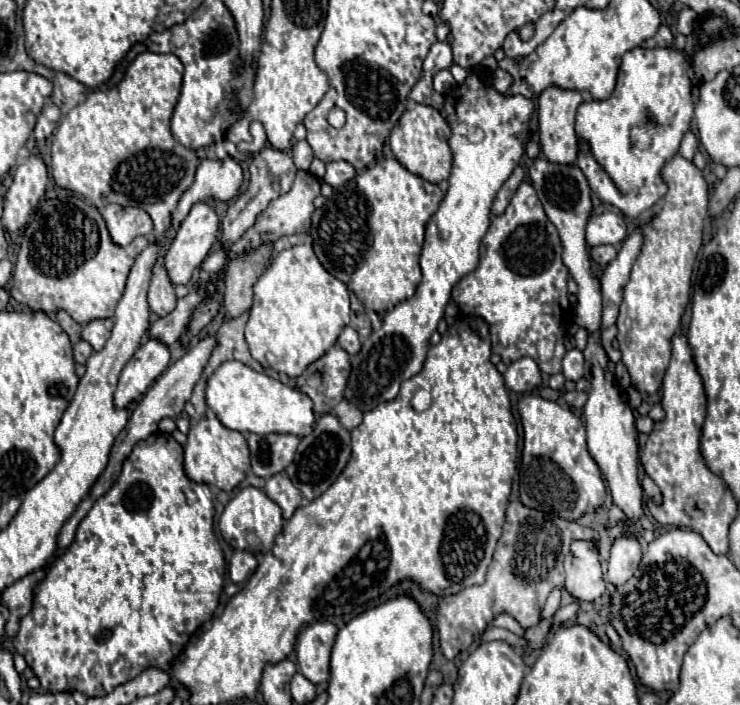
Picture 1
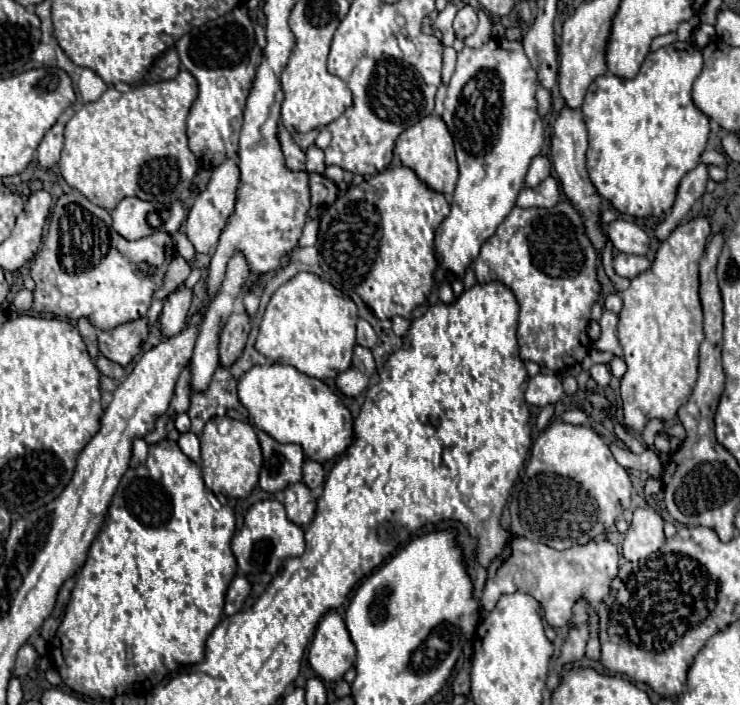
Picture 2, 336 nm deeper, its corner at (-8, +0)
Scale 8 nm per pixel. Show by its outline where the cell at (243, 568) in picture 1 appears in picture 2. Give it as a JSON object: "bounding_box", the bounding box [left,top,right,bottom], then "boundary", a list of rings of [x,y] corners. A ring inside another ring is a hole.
{"bounding_box":[225,577,251,615],"boundary":[[[235,577],[233,583],[229,585],[229,591],[227,591],[227,597],[225,597],[225,615],[235,615],[241,611],[247,595],[251,591],[251,585],[245,577]]]}

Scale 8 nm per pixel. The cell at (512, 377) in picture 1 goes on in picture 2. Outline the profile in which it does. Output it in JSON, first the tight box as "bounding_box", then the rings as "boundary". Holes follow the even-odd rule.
{"bounding_box":[525,373,565,407],"boundary":[[[539,373],[529,379],[529,387],[525,391],[527,403],[535,407],[545,407],[545,405],[555,405],[561,401],[565,395],[561,381],[551,375],[551,373]]]}

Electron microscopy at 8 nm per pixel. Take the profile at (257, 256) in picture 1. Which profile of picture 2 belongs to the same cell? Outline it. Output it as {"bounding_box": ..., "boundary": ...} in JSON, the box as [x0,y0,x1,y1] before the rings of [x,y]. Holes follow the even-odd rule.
{"bounding_box":[219,313,251,367],"boundary":[[[235,313],[227,319],[221,339],[219,339],[219,365],[231,367],[243,353],[247,343],[247,335],[251,331],[251,323],[247,313]]]}

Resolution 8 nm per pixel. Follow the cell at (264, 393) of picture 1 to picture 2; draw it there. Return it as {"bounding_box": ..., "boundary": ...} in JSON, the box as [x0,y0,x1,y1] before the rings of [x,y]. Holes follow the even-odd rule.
{"bounding_box":[239,363,355,463],"boundary":[[[273,363],[273,365],[253,367],[251,371],[247,371],[239,381],[239,401],[247,407],[251,419],[253,419],[253,423],[259,431],[267,433],[269,437],[273,437],[279,443],[301,445],[307,459],[313,459],[313,461],[319,461],[319,463],[327,463],[333,457],[343,455],[347,451],[347,447],[351,445],[351,441],[355,439],[353,417],[351,417],[351,411],[343,405],[341,397],[329,385],[325,385],[323,381],[307,377],[291,365]]]}

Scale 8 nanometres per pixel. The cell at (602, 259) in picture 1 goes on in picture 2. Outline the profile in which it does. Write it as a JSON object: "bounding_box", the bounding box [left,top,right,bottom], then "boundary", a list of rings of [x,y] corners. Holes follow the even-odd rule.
{"bounding_box":[613,253,651,279],"boundary":[[[617,253],[615,259],[613,259],[613,267],[615,267],[615,273],[619,277],[635,279],[639,273],[643,273],[643,271],[647,271],[651,267],[651,261],[647,257],[639,257],[639,255]]]}

